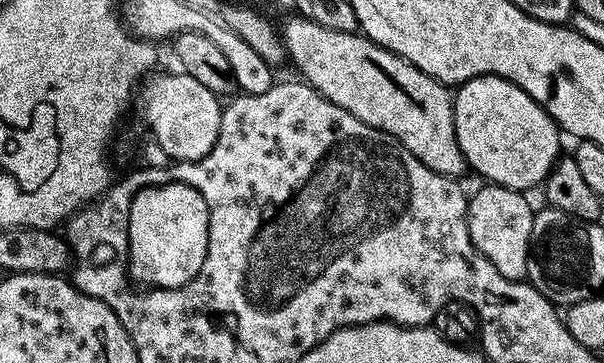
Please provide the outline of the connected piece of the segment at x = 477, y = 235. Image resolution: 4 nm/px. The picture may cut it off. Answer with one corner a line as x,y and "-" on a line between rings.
483,184
483,187
467,199
467,227
475,250
514,282
526,279
531,264
531,233
536,211
527,203
528,195
504,186

